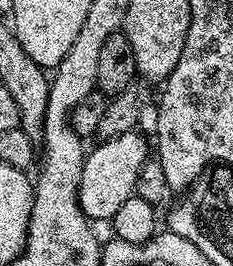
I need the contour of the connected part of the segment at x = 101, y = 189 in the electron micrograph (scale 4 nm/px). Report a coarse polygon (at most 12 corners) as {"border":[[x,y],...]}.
{"border":[[134,130],[85,157],[81,209],[112,221],[151,148]]}

